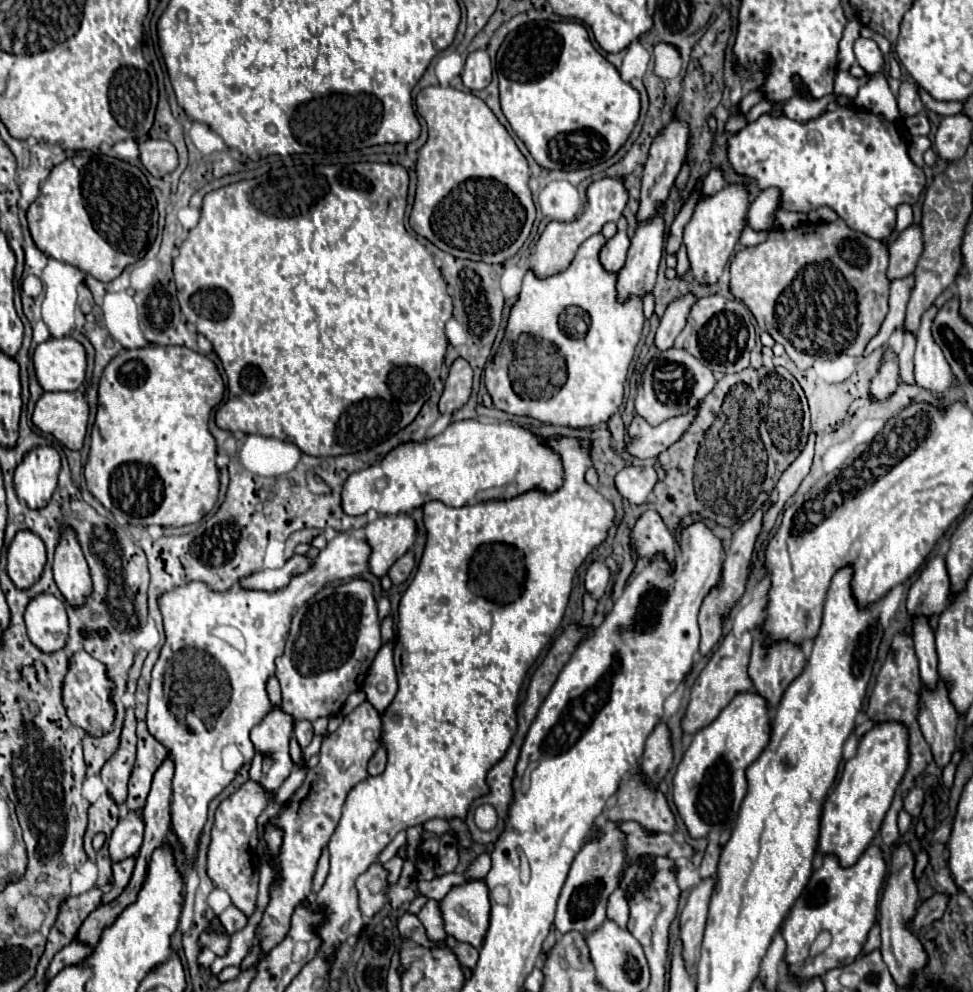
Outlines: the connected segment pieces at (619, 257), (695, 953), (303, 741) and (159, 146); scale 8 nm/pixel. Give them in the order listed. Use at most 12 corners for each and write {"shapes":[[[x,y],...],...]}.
{"shapes":[[[620,218],[616,236],[600,252],[606,272],[624,266],[630,238]],[[714,878],[702,880],[680,914],[682,960],[694,973]],[[300,720],[294,726],[300,748],[314,738],[312,722]],[[168,140],[140,142],[140,162],[152,176],[172,174],[178,154]]]}

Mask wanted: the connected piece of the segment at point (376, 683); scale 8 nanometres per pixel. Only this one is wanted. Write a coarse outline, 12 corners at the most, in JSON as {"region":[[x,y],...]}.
{"region":[[380,648],[364,681],[380,716],[398,692],[392,650]]}

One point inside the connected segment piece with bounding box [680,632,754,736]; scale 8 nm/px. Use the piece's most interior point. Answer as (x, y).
(723, 677)

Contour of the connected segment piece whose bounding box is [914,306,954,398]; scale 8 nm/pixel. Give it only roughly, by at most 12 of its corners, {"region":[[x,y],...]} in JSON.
{"region":[[938,310],[922,316],[914,376],[918,386],[942,398],[954,376],[942,350],[932,340]]}

